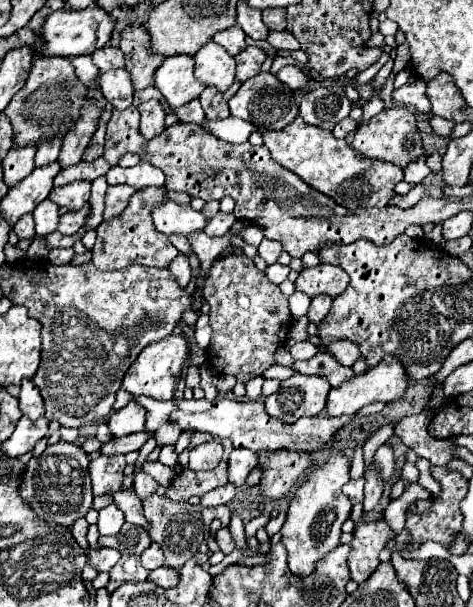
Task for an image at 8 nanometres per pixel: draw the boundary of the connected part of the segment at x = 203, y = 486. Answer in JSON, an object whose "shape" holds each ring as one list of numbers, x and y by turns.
{"shape":[[194,432,190,446,180,454,178,464,182,466,182,473,166,488,166,496,178,502,186,502,190,496,204,496,206,492,228,484,226,478,226,468,228,468,228,458,233,450,232,442,229,439,222,439,220,443,223,446,223,456,218,467,210,471,194,471,188,468,188,452,202,444,202,442,210,442,210,440,218,440,212,434,202,434,202,432]]}

